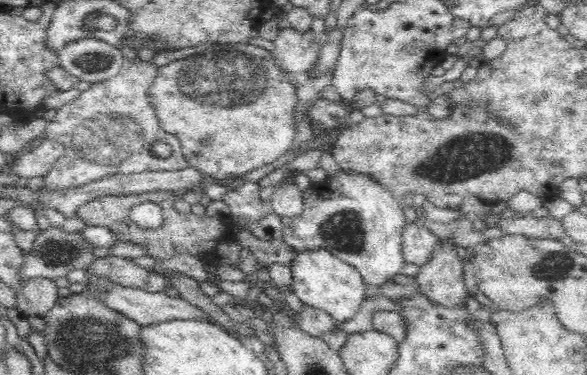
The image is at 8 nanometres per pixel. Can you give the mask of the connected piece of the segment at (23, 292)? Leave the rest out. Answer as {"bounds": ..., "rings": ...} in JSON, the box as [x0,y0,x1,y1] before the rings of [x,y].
{"bounds":[16,277,58,318],"rings":[[[35,277],[24,281],[16,290],[16,307],[23,315],[43,318],[58,299],[56,282],[47,277]]]}

